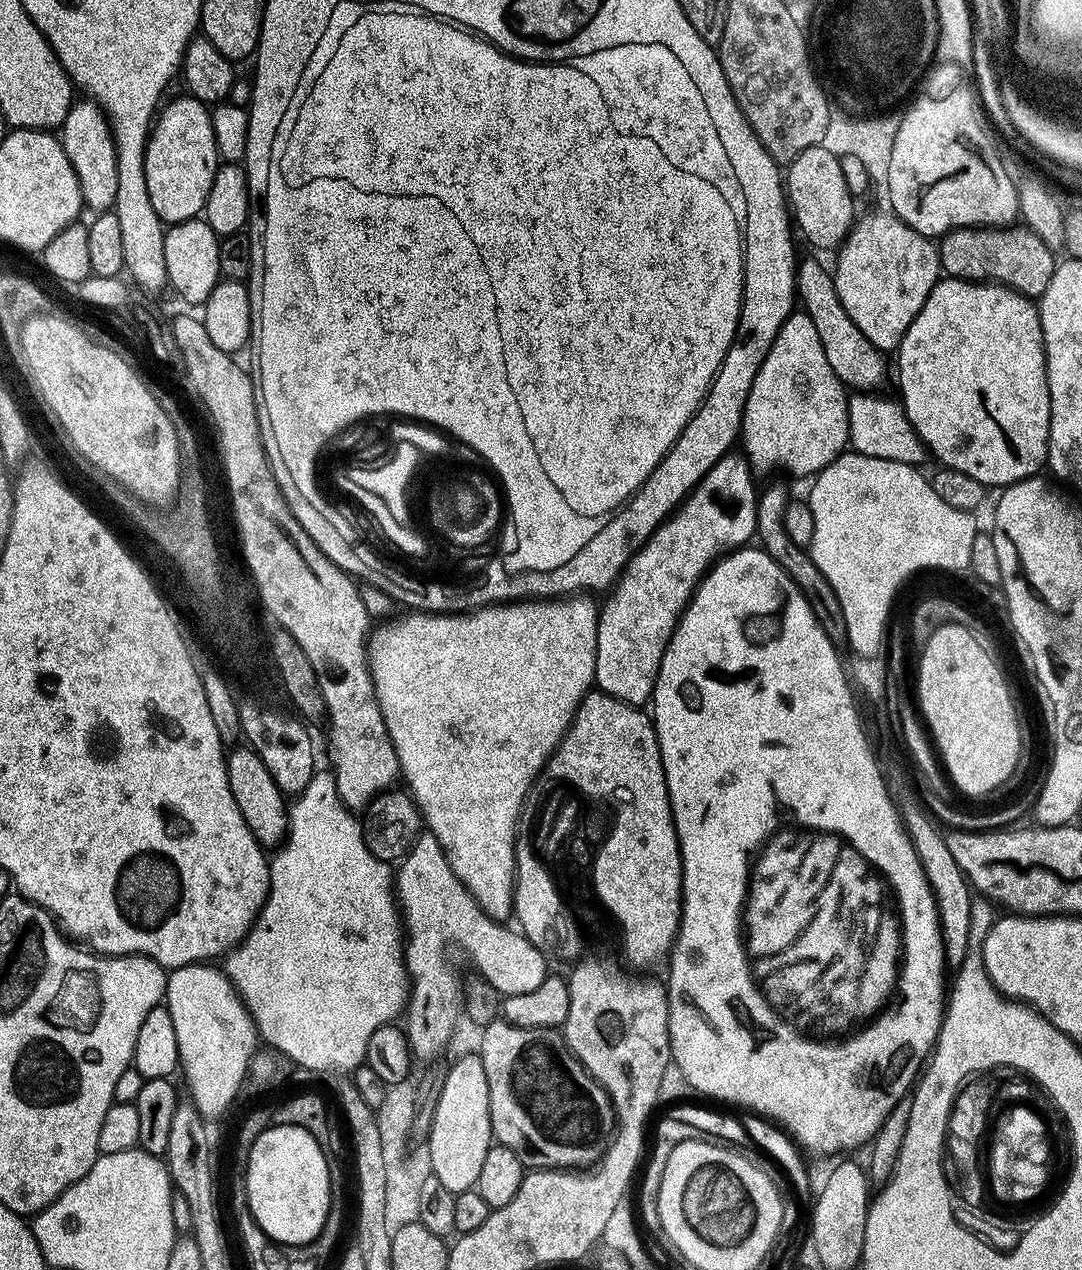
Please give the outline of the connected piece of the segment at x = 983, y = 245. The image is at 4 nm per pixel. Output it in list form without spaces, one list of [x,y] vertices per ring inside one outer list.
[[[1027,226],[1002,228],[956,228],[938,242],[941,271],[951,279],[999,283],[1029,298],[1038,298],[1050,284],[1058,263],[1055,253]]]

